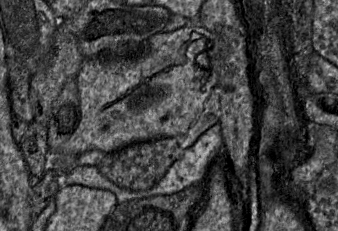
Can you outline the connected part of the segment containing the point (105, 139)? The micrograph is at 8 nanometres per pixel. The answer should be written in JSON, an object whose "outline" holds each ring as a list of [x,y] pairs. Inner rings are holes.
{"outline":[[[189,22],[189,24],[172,32],[159,32],[152,35],[147,39],[143,50],[134,56],[126,58],[94,57],[85,59],[79,72],[74,78],[79,92],[79,124],[69,140],[62,145],[61,152],[79,156],[88,150],[96,149],[108,154],[131,144],[185,134],[202,111],[204,103],[209,97],[213,87],[218,84],[220,69],[223,65],[224,59],[228,55],[228,51],[228,43],[220,35],[207,30],[202,24],[201,26],[196,26],[190,25]]]}

